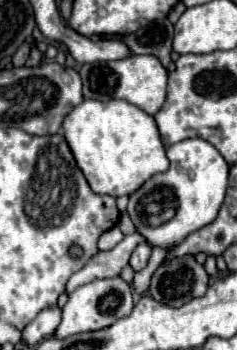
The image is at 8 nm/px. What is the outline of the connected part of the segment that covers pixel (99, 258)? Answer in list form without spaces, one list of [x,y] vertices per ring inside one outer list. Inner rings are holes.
[[[130,234],[130,236],[124,236],[124,240],[116,248],[112,248],[110,252],[98,252],[82,270],[78,270],[70,276],[70,280],[66,284],[66,294],[72,294],[78,286],[88,284],[98,278],[120,276],[124,266],[128,266],[130,254],[142,242],[144,242],[144,238],[140,234]]]

